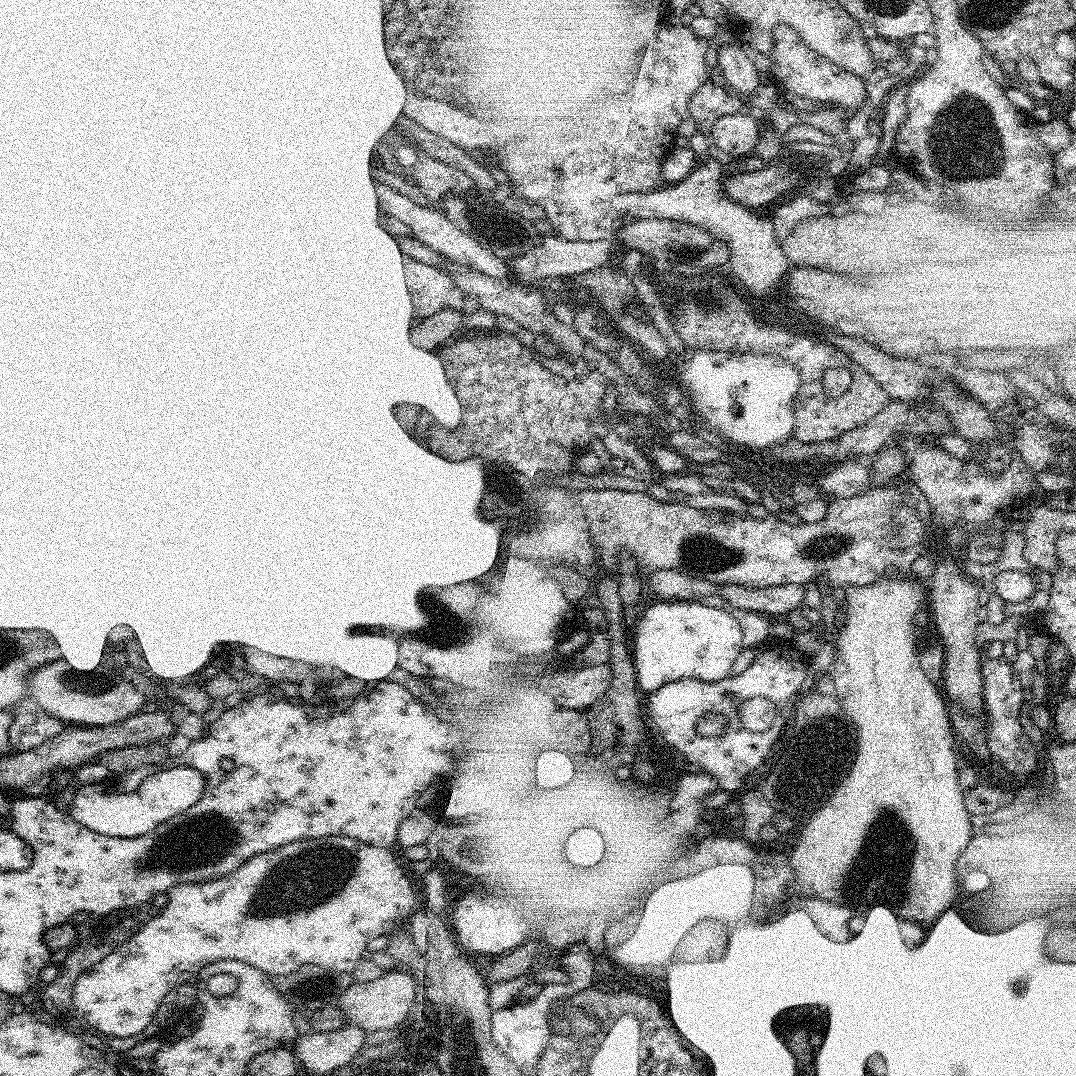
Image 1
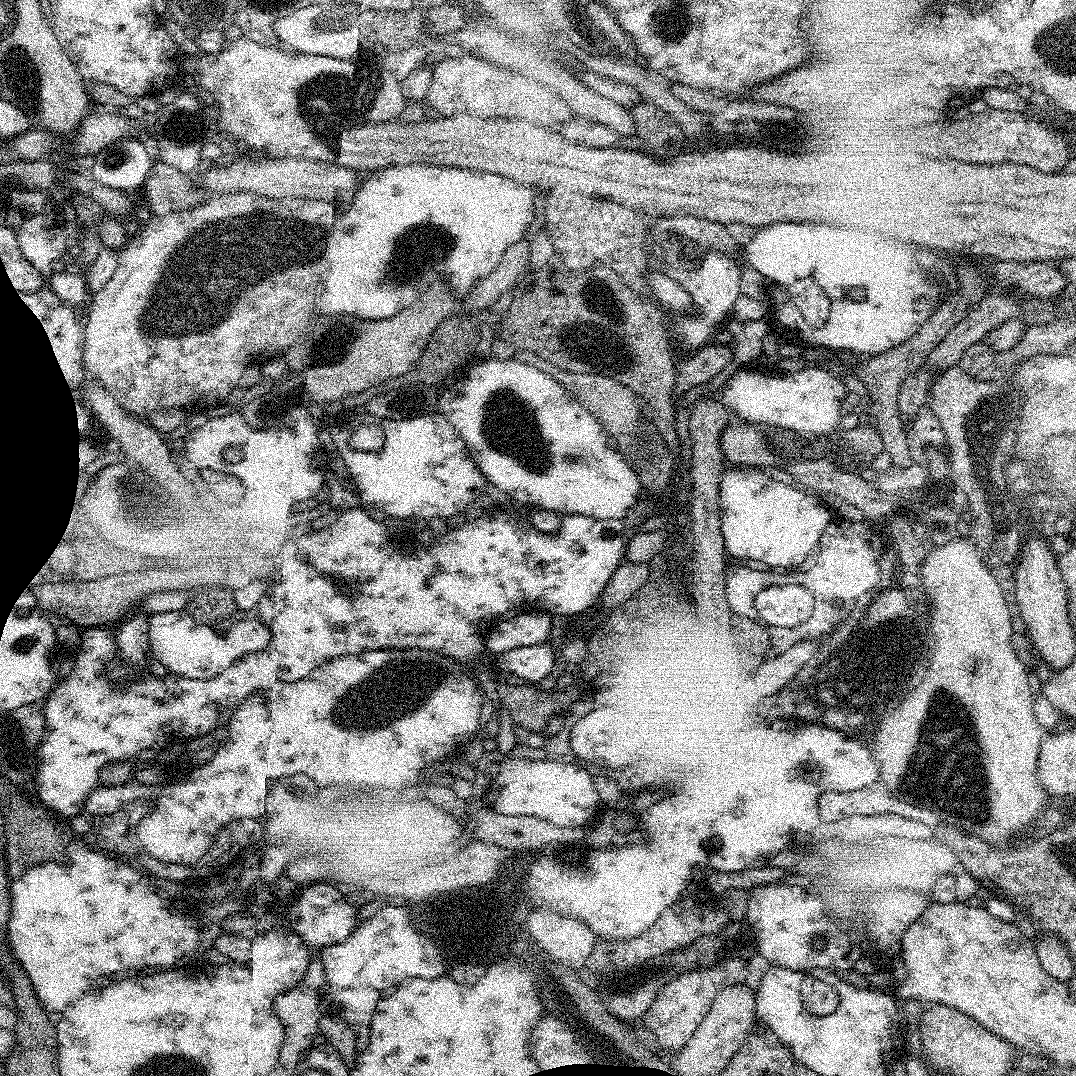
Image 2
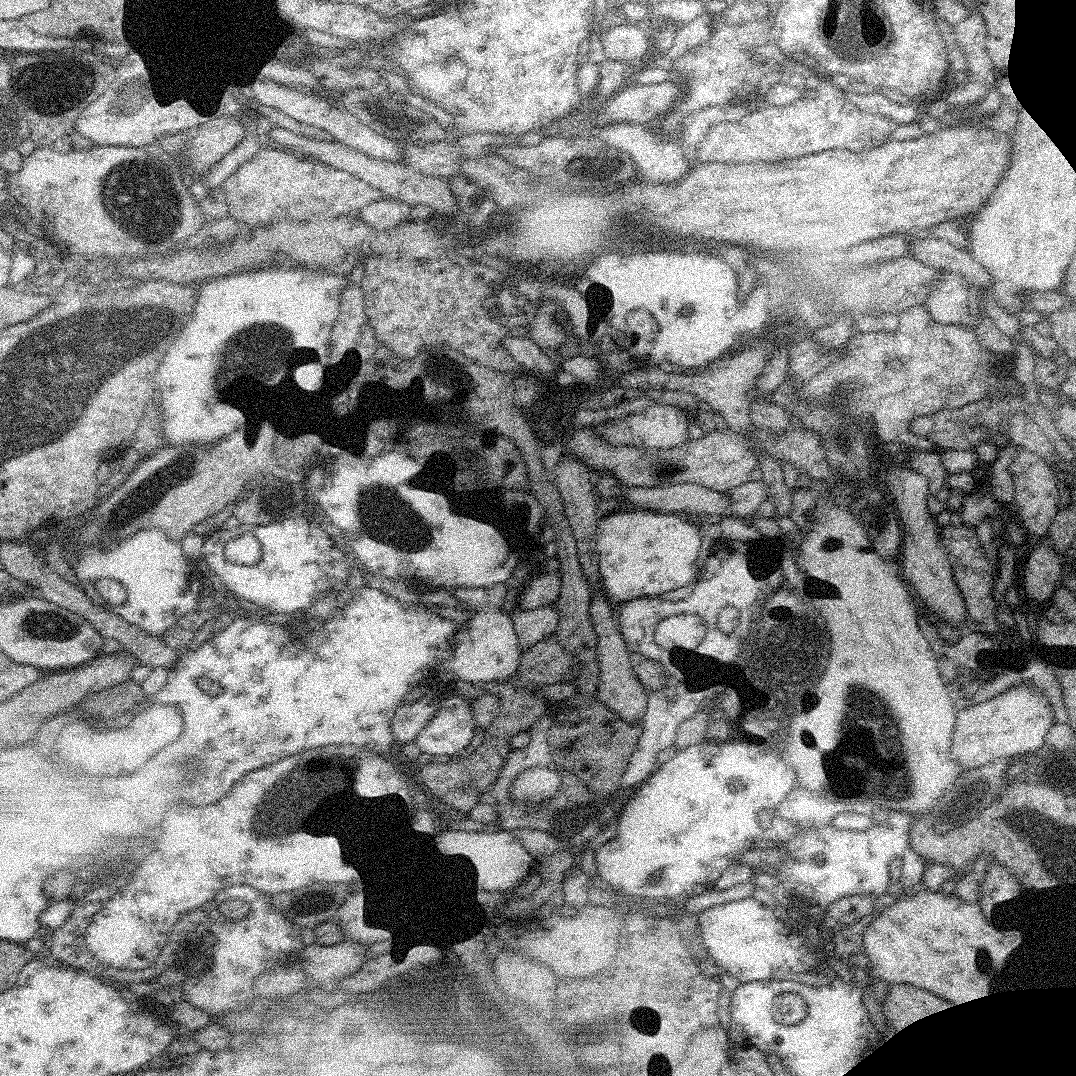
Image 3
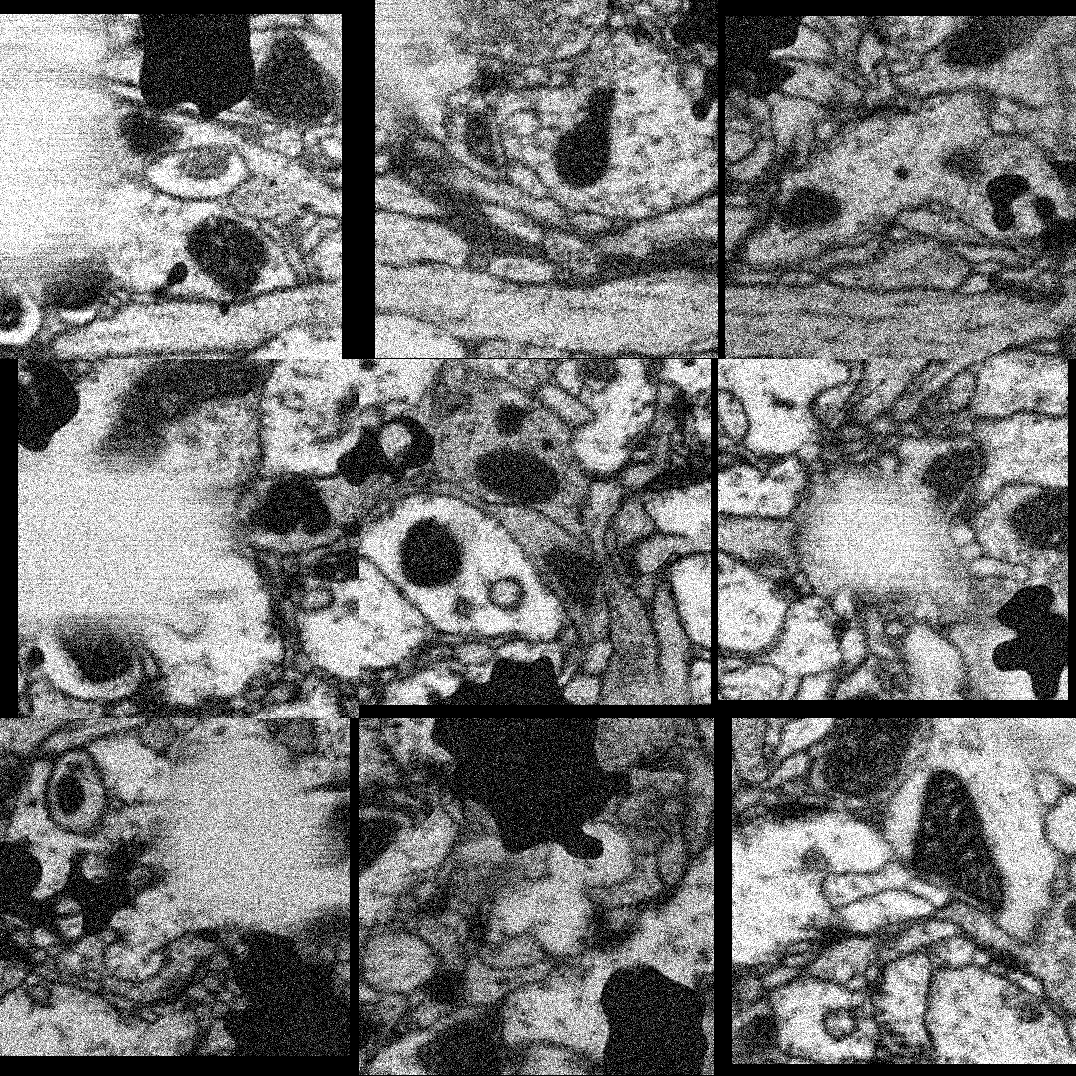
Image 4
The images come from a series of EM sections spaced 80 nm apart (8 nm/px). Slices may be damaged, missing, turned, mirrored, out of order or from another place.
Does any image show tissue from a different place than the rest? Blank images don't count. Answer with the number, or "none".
none

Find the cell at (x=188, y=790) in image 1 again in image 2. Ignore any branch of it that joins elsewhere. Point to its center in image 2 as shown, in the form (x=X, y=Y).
(x=195, y=652)

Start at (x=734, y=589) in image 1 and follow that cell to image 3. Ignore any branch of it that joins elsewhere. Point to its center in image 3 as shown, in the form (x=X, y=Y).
(x=745, y=499)

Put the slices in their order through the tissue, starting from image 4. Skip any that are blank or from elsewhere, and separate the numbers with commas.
4, 2, 3, 1

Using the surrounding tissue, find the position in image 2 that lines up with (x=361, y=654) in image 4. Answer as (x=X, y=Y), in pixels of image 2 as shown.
(x=426, y=510)

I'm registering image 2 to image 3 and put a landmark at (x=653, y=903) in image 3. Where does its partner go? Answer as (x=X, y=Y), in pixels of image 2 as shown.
(x=704, y=867)

